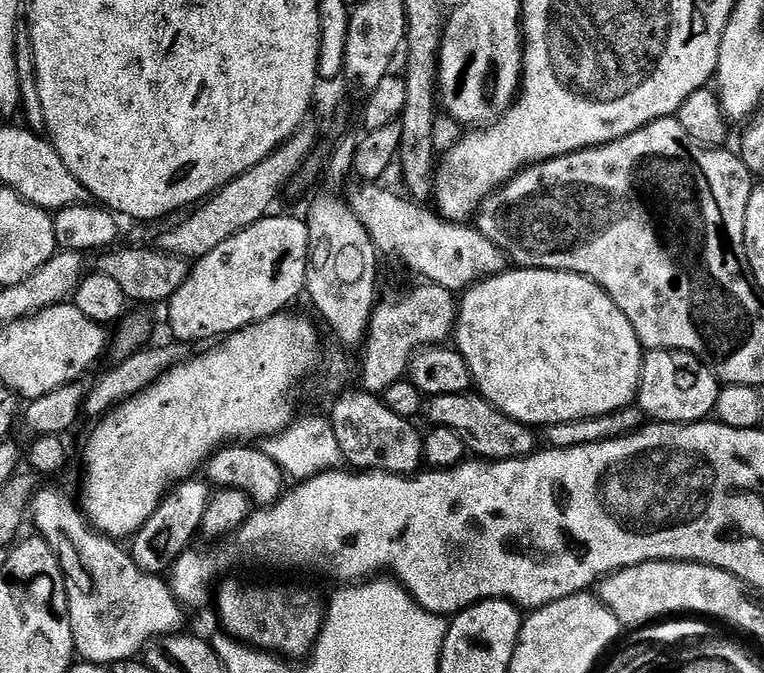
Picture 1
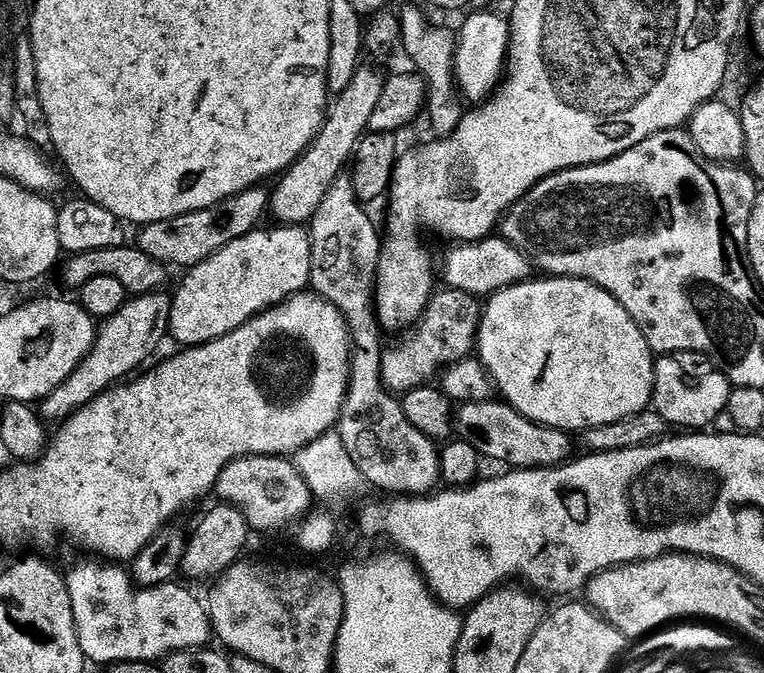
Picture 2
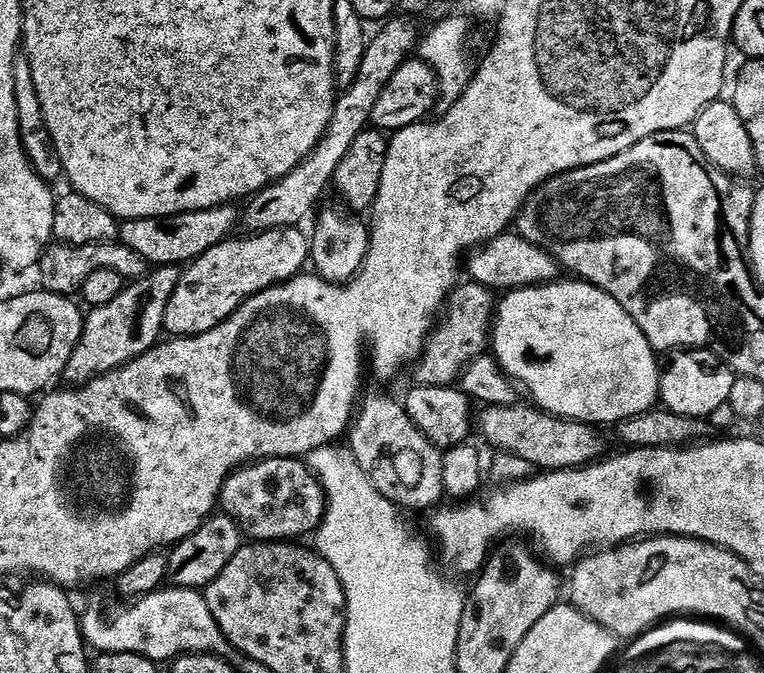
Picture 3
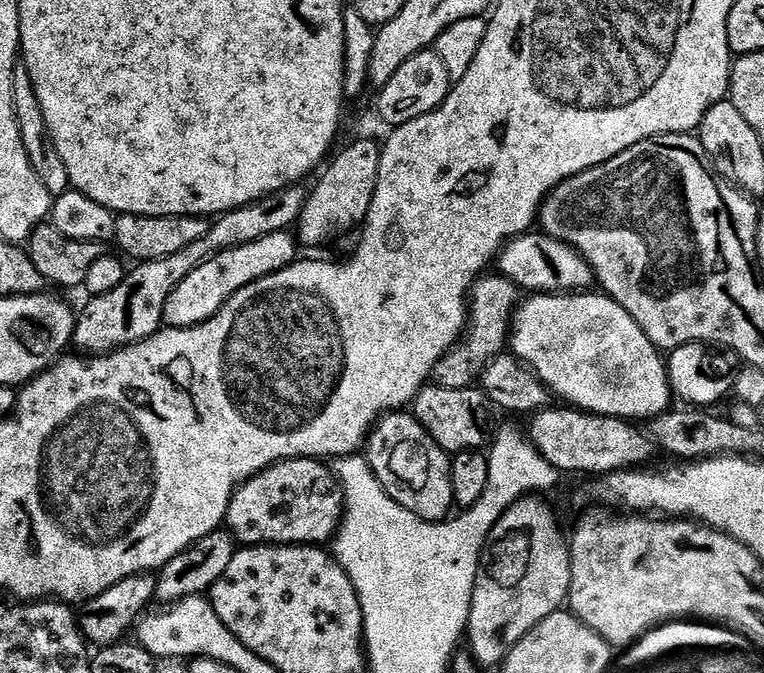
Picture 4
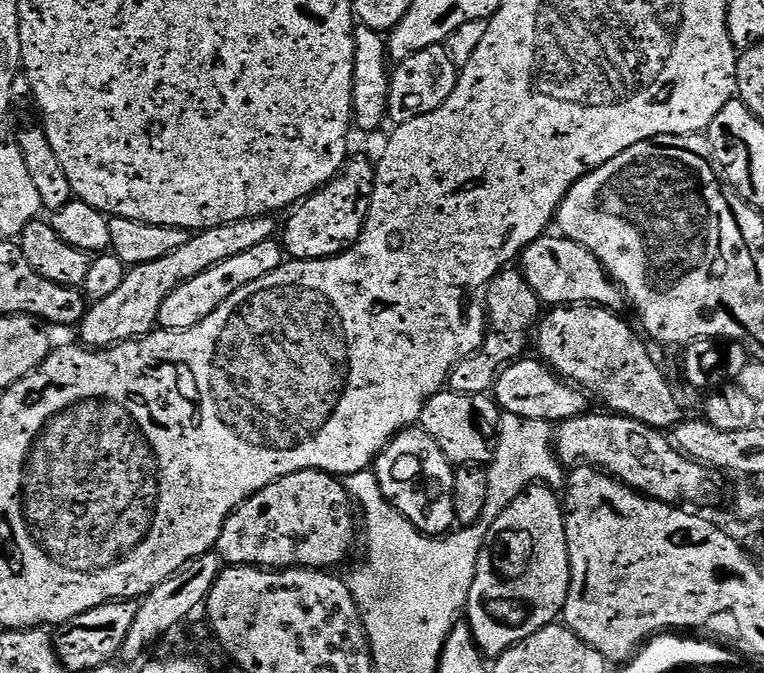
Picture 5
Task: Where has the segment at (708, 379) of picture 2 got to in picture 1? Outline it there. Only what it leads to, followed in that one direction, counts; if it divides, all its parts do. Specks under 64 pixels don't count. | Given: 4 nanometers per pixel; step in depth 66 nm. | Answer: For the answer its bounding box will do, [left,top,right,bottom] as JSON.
[638,349,721,424]

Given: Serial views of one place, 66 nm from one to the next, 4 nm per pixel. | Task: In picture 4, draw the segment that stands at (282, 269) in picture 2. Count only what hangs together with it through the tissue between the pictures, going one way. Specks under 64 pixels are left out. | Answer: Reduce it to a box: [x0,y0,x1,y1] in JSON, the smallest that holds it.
[164,231,298,328]

